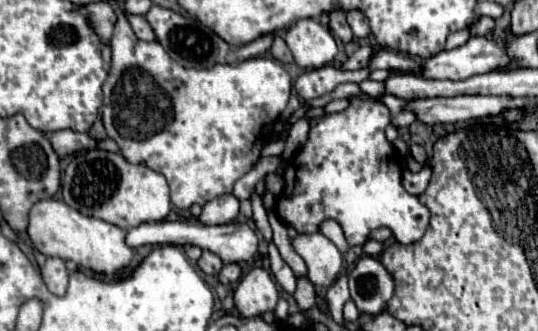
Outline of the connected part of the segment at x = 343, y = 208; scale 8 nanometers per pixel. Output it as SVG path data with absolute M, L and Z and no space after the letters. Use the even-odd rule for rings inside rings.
M351 99L351 105L341 113L331 113L311 125L307 143L287 161L283 169L285 187L275 201L275 211L279 219L293 227L297 233L317 233L325 219L333 219L341 225L347 243L363 245L369 231L379 227L389 227L395 239L403 245L415 243L423 237L429 227L429 209L415 197L409 195L401 185L401 165L397 161L397 151L393 143L385 137L385 127L389 125L389 109L375 101Z

